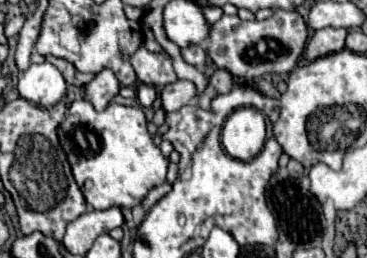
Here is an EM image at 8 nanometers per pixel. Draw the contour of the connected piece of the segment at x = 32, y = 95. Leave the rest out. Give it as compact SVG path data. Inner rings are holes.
M50 62L30 64L30 68L18 78L18 92L24 100L36 106L52 108L64 98L66 82L60 70Z

